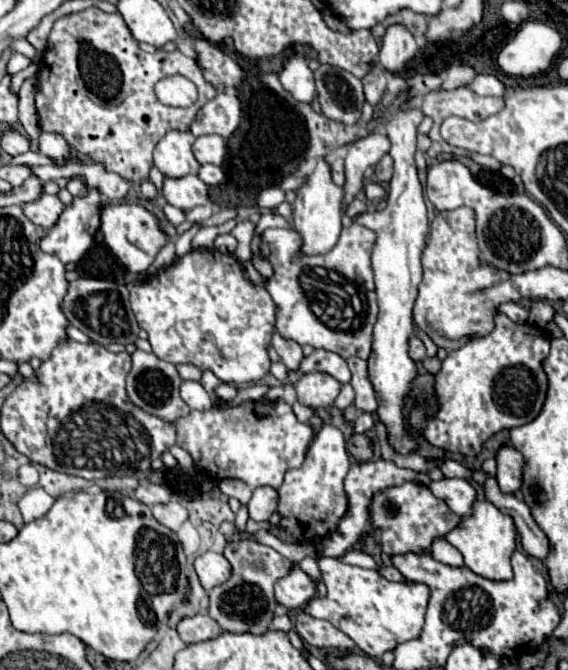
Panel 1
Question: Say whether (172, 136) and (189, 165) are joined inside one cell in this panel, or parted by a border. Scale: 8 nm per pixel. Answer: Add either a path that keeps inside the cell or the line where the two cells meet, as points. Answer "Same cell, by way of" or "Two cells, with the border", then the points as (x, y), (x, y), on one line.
Same cell, by way of (182, 150), (192, 162)

